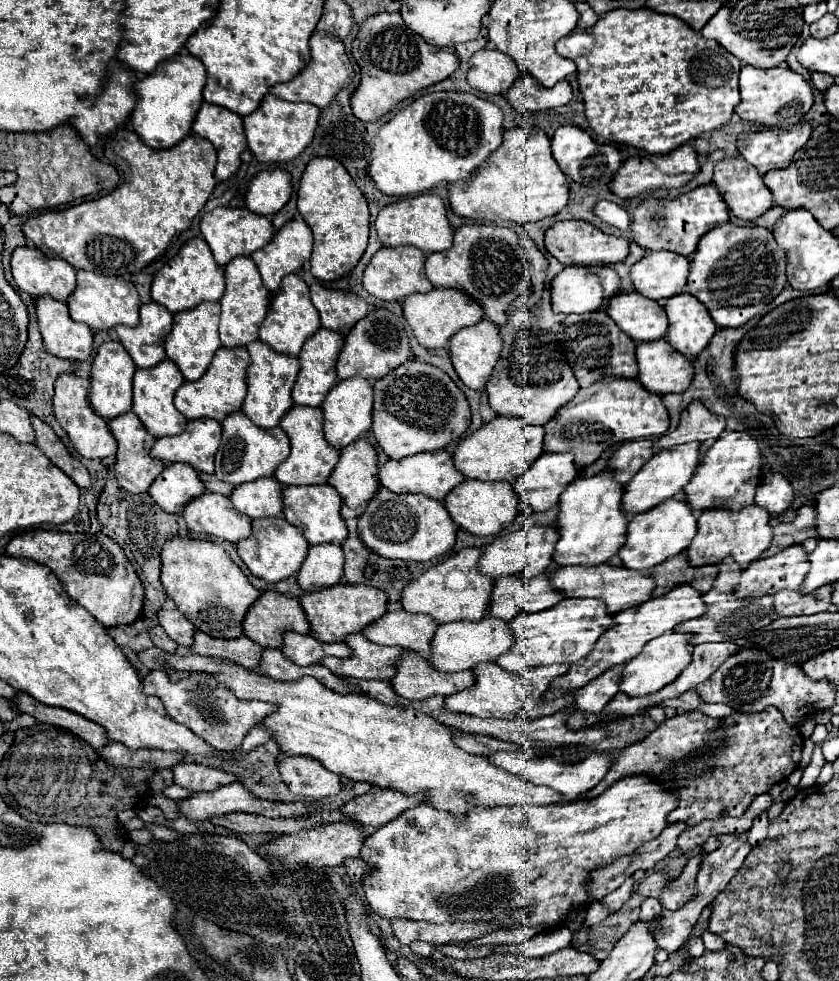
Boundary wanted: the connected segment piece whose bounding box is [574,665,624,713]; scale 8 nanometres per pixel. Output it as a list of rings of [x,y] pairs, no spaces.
[[[616,665],[606,673],[602,673],[592,683],[588,683],[586,687],[578,689],[574,695],[576,709],[582,709],[584,713],[600,713],[606,707],[606,703],[612,699],[612,695],[618,693],[622,669],[624,665]]]

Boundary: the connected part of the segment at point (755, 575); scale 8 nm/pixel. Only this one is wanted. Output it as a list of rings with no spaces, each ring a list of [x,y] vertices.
[[[794,545],[778,551],[772,557],[754,561],[742,571],[734,593],[738,597],[752,597],[758,593],[774,595],[782,589],[798,589],[808,569],[808,553],[802,549],[802,545]]]

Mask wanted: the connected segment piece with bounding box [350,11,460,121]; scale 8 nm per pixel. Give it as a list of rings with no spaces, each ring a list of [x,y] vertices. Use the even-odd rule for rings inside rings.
[[[388,11],[378,13],[360,25],[360,31],[352,43],[352,55],[360,67],[360,85],[350,97],[350,107],[360,121],[380,119],[416,91],[450,77],[460,65],[460,59],[452,47],[428,45],[420,35],[412,33],[404,25],[400,13]]]

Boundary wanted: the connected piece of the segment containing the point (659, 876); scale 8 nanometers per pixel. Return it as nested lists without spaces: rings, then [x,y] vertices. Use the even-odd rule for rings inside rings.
[[[650,873],[634,891],[644,897],[660,897],[660,893],[666,885],[668,885],[668,879],[664,873]]]

